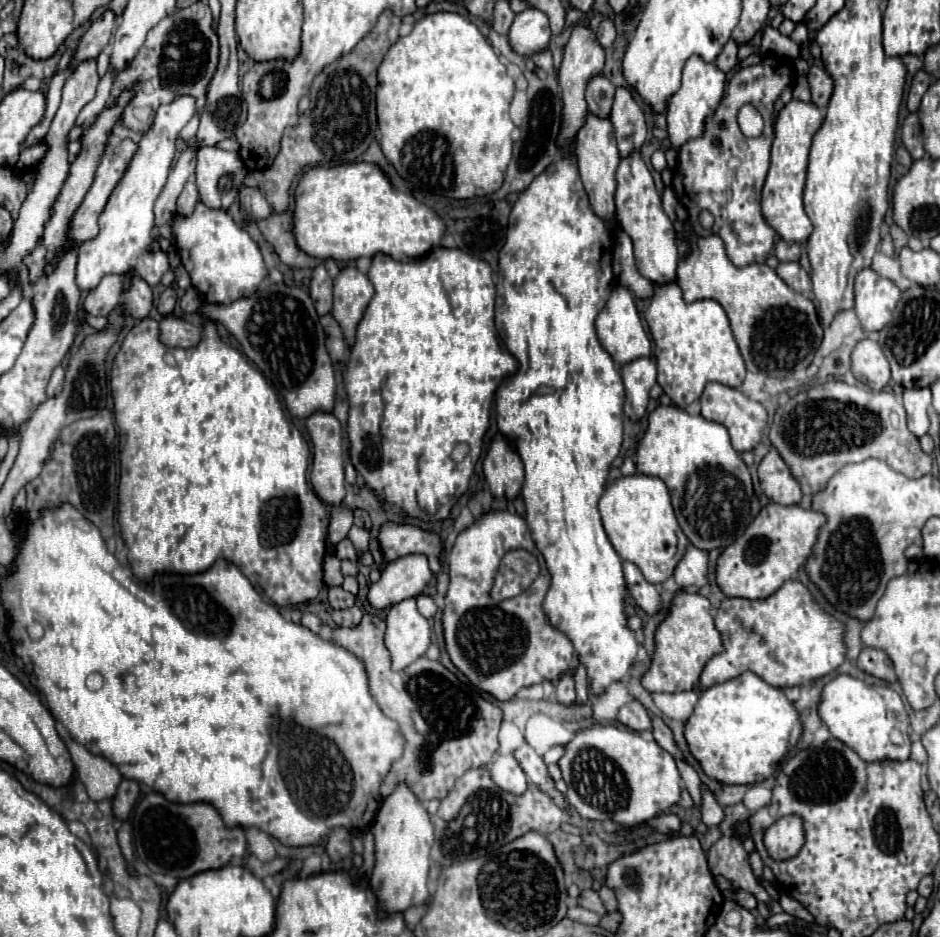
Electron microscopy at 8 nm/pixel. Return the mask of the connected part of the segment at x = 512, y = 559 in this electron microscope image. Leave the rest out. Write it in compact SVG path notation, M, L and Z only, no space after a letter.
M526 550L508 552L498 566L496 580L492 584L490 596L500 602L512 596L518 596L538 578L538 562Z

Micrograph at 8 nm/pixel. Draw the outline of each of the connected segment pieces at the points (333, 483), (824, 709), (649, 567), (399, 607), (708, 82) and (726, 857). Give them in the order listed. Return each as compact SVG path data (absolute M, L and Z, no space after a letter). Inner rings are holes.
M316 412L306 420L306 428L310 440L314 444L314 462L310 472L310 484L316 490L316 496L330 506L340 506L346 496L346 482L344 482L344 460L342 460L342 424L336 420L334 414Z
M840 674L824 686L818 712L830 734L842 740L846 746L852 746L852 750L856 750L864 762L902 762L910 758L908 714L902 698L890 686L872 686L848 674Z
M636 474L636 476L626 476L626 478L620 478L620 480L612 482L606 488L604 496L600 498L598 510L600 510L602 522L604 522L604 530L610 538L610 542L612 542L614 550L620 554L622 560L636 564L650 584L660 584L674 574L676 564L680 562L680 558L684 556L684 550L688 548L688 538L684 536L684 532L678 526L674 508L670 504L668 488L660 478L646 476L646 474Z
M408 598L394 604L386 616L386 648L392 654L392 668L402 670L424 656L430 646L432 628L418 612L416 600Z
M692 56L682 74L682 86L680 90L670 98L668 102L668 138L674 150L680 150L688 140L698 138L704 132L706 120L714 114L718 108L722 96L724 96L724 86L726 86L726 74L718 70L714 64L704 62L698 56Z
M722 836L708 852L708 868L714 876L722 874L728 878L732 882L732 890L750 892L758 902L764 902L770 908L772 896L756 882L748 864L748 854L738 838Z

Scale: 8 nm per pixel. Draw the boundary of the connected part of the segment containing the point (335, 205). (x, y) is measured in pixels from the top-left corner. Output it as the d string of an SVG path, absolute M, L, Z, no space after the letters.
M352 162L334 168L316 166L310 168L296 188L296 214L294 214L294 234L296 244L306 254L326 260L356 260L360 256L374 256L378 252L392 256L400 262L410 262L420 258L440 246L442 236L446 234L444 220L426 204L418 202L414 196L394 190L380 166L368 162Z

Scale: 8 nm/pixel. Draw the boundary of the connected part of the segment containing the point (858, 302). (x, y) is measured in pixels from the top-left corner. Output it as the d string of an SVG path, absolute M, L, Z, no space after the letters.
M864 268L856 276L854 286L854 310L866 332L882 330L892 320L892 310L900 300L898 286L874 272Z

